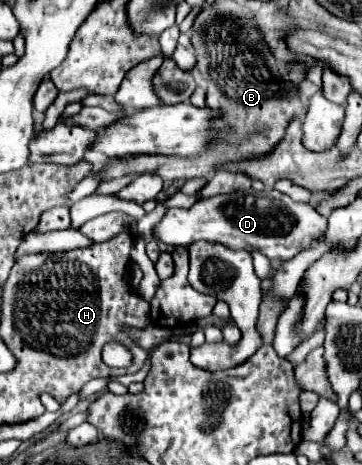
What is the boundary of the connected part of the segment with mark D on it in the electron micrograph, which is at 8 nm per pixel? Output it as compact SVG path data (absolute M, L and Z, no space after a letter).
M241 190L197 200L191 208L171 208L155 228L155 238L167 246L189 246L197 240L221 242L231 250L261 252L269 260L287 262L309 248L315 240L321 240L325 230L327 218L311 204L295 202L277 190L269 190L269 194Z

